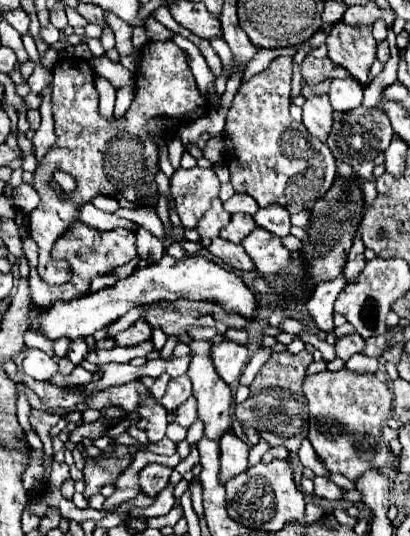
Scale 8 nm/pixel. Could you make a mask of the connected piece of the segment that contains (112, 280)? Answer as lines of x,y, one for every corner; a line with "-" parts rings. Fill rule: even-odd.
97,276
93,279
90,285
89,293
93,293
104,287
110,287
117,282
116,277
110,276

